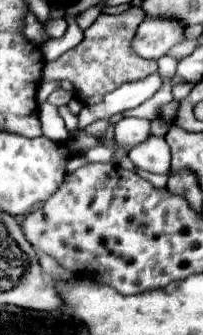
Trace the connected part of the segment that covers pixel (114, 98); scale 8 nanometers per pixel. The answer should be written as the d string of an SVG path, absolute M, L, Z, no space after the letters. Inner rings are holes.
M159 74L119 86L111 94L105 94L101 102L83 106L83 110L79 112L79 130L87 128L89 124L93 124L97 120L105 120L105 118L111 118L111 116L121 114L125 110L137 108L139 104L149 100L159 90L159 86L161 86Z

